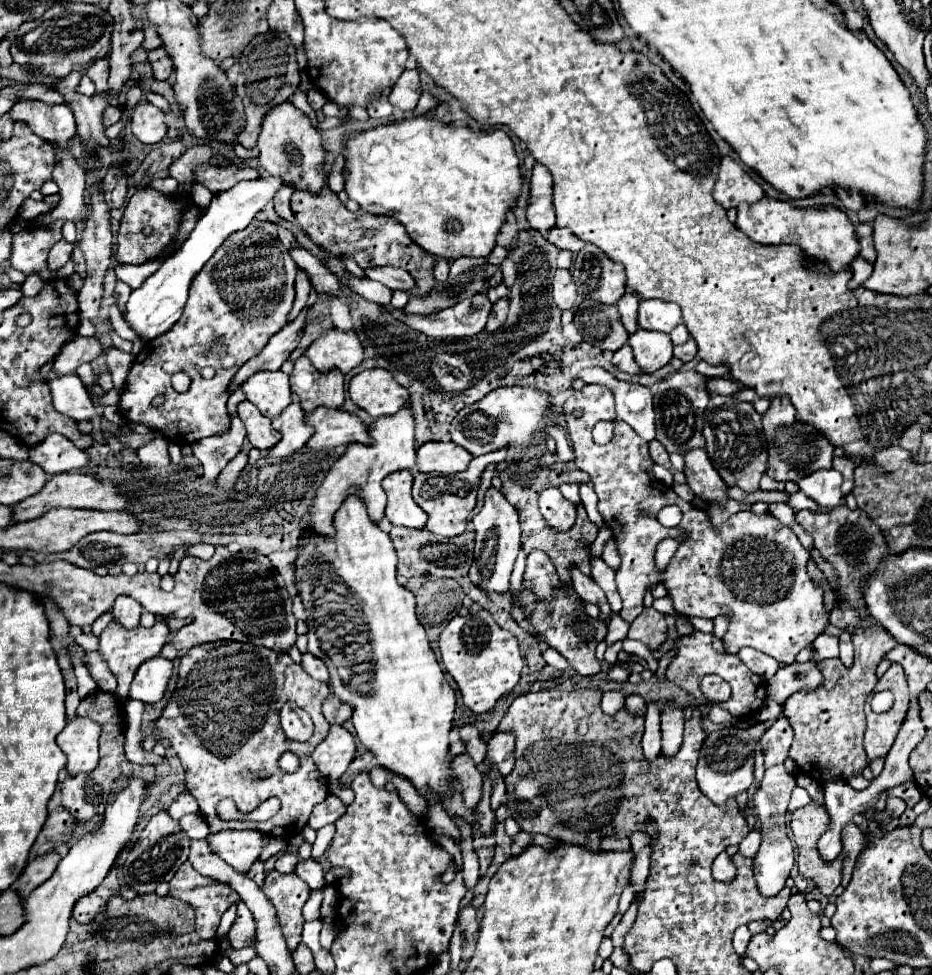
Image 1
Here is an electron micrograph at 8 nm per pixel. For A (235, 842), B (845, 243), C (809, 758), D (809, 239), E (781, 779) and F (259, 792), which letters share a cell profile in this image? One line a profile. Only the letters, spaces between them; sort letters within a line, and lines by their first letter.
A
B D
C
E
F

